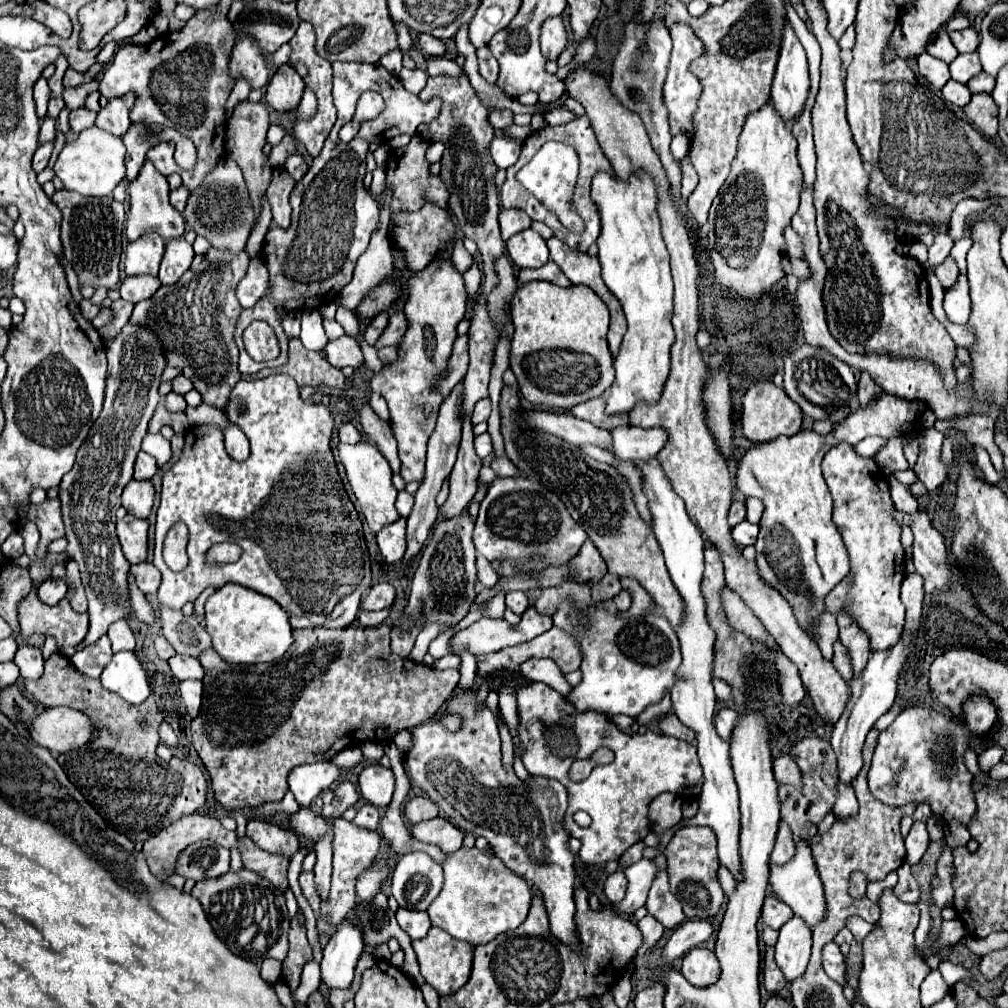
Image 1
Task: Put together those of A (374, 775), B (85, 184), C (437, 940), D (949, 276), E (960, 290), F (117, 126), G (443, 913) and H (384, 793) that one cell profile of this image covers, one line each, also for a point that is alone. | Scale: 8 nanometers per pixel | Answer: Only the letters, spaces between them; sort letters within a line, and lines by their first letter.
A H
B
C
D
E
F
G

